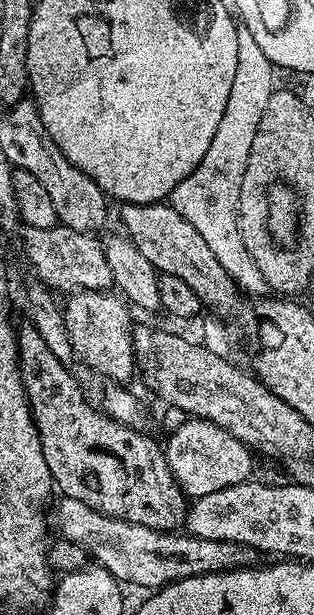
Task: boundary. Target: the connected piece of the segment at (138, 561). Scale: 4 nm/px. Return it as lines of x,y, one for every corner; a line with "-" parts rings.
62,496
52,512
52,520
58,523
61,539
86,549
101,567
107,568
123,585
135,584
145,590
157,590
176,580
192,578
200,574
227,572
233,568
249,568
257,565
260,553
257,548
227,540
196,538
177,531
161,532
148,526
136,526
124,518
112,518
103,512
76,502
76,498

